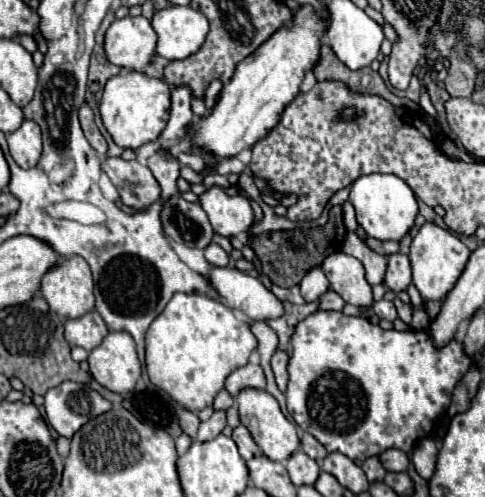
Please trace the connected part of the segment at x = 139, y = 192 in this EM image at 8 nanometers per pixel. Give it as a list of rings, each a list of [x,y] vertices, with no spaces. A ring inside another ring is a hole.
[[[109,157],[103,161],[103,171],[119,189],[123,205],[137,213],[143,213],[151,203],[161,197],[161,187],[157,179],[151,175],[149,167],[143,167],[137,161]],[[125,183],[129,183],[129,187],[125,187]]]

